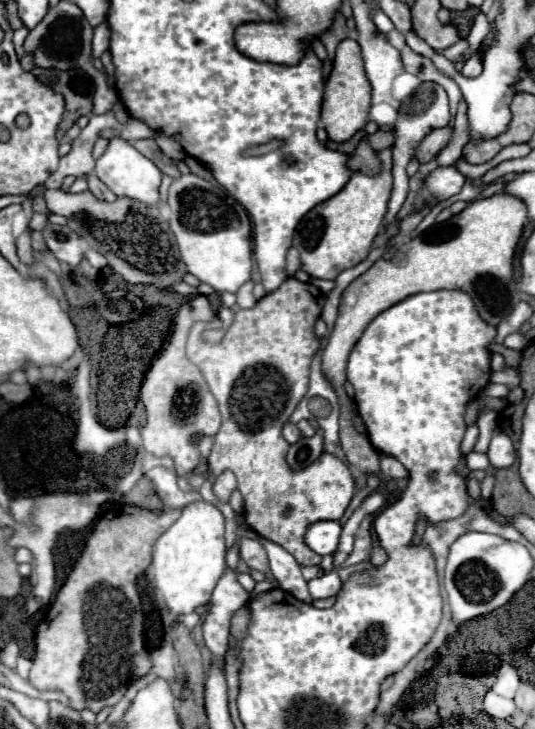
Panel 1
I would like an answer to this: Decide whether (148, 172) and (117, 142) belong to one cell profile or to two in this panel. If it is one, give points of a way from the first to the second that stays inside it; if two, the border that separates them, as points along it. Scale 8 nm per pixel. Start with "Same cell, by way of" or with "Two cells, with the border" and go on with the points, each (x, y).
Same cell, by way of (133, 159)

